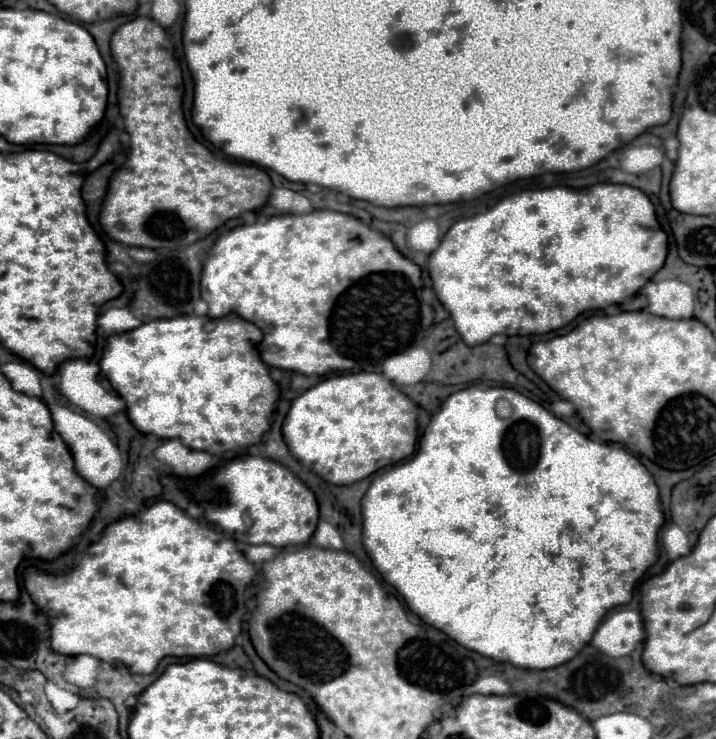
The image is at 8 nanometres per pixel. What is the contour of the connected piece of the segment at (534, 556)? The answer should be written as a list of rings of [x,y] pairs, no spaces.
[[[466,387],[450,395],[426,427],[416,455],[404,465],[396,465],[372,481],[362,499],[362,517],[364,549],[382,579],[398,589],[412,613],[416,613],[424,623],[444,631],[466,649],[522,669],[550,669],[574,659],[592,639],[602,617],[610,609],[632,601],[634,589],[646,569],[658,561],[658,531],[664,525],[656,481],[636,457],[626,453],[622,447],[582,435],[562,419],[548,413],[536,401],[506,387]]]

